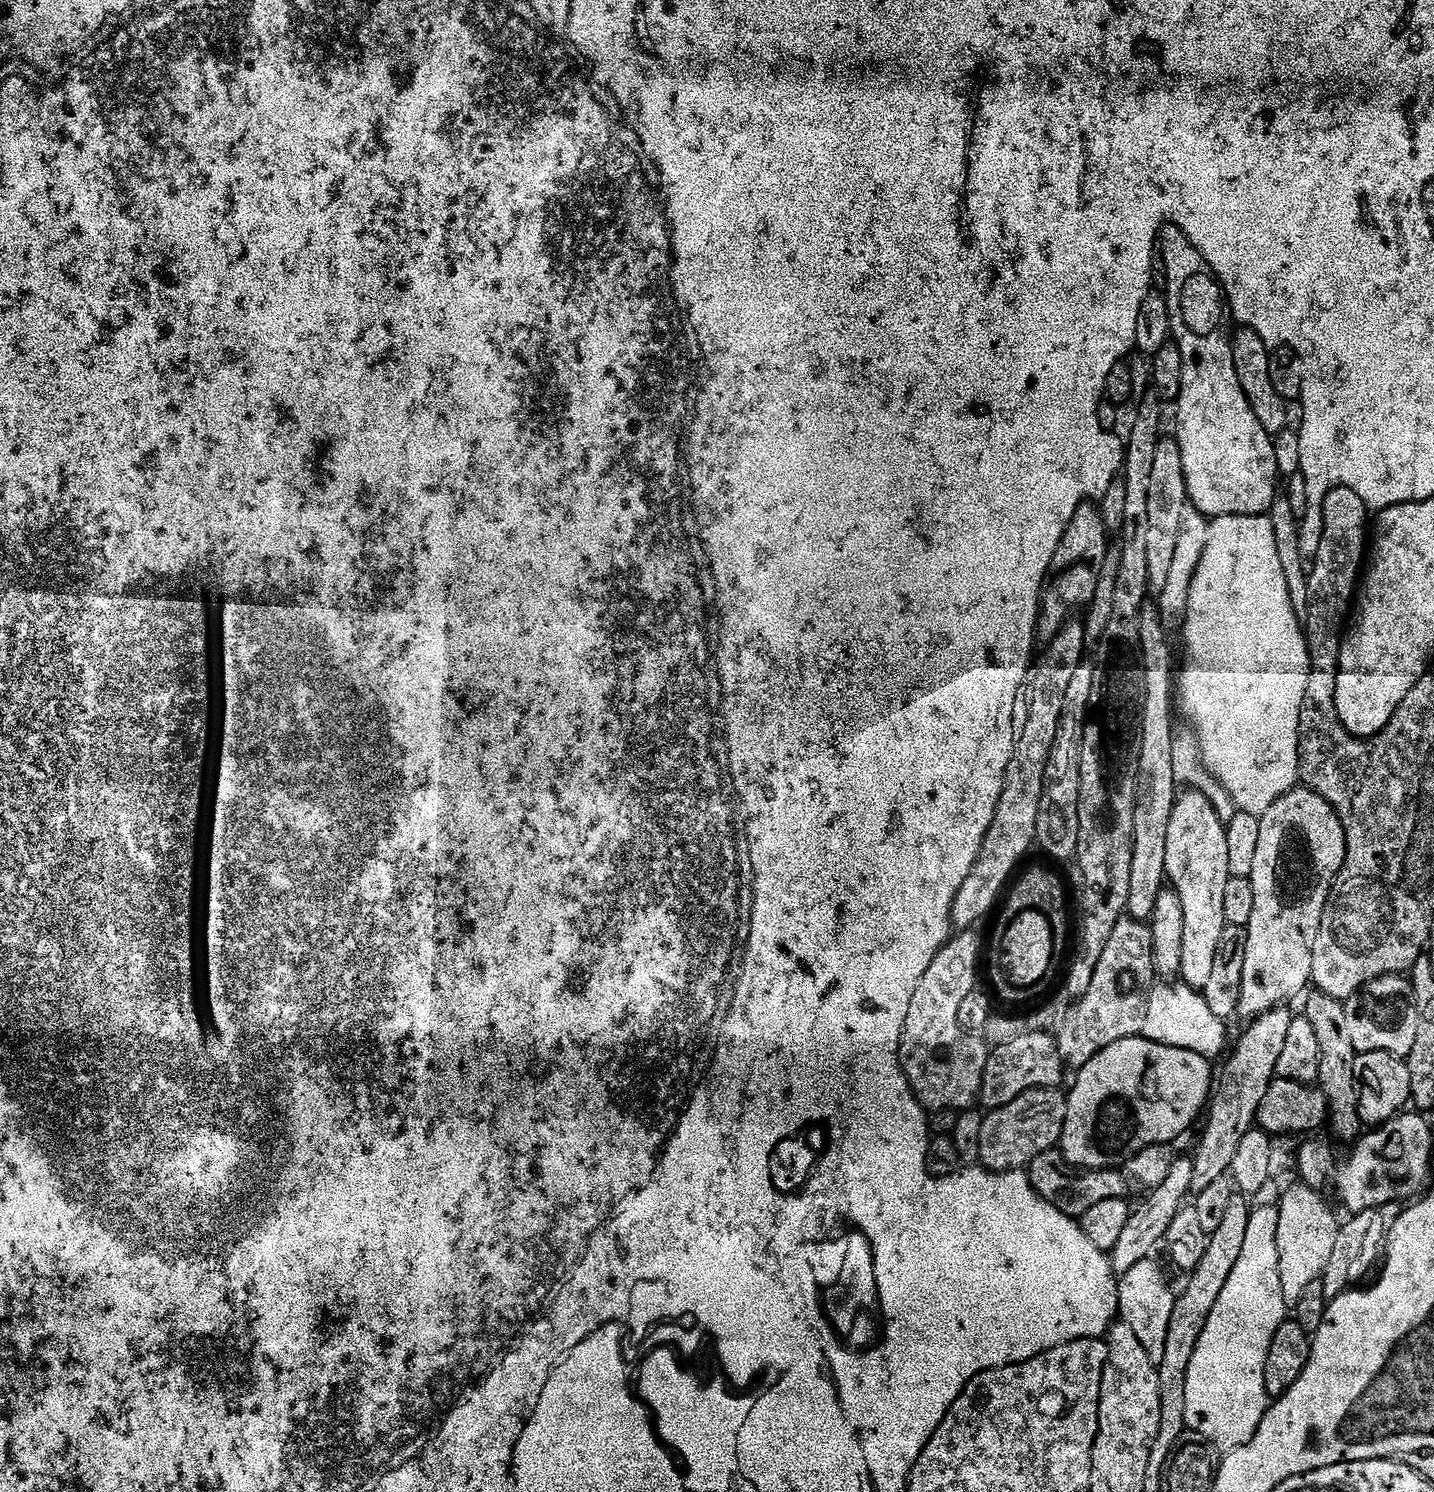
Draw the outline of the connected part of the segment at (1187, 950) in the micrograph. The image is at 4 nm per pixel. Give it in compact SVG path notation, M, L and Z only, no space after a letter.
M1184 790L1176 797L1174 814L1170 814L1170 831L1166 834L1166 877L1174 883L1174 891L1182 898L1184 929L1182 930L1183 983L1203 990L1214 970L1214 954L1226 926L1222 914L1226 882L1232 879L1229 867L1227 827L1214 814L1210 798L1195 790Z

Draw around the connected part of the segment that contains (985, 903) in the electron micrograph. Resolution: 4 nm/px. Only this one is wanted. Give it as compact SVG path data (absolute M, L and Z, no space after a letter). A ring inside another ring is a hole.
M1076 618L1069 620L1066 626L1062 626L1058 635L1047 641L1045 648L1048 649L1041 656L1039 653L1029 667L1028 676L1024 679L1018 698L1014 702L1014 754L1010 758L1010 766L1006 766L1006 778L994 814L994 822L988 827L976 865L972 867L966 882L962 882L958 898L954 898L952 927L956 930L975 929L976 923L992 907L997 907L1002 893L1009 887L1014 873L1021 867L1020 859L1036 844L1038 810L1042 802L1054 738L1058 738L1066 690L1074 679L1078 666L1086 660L1083 623Z

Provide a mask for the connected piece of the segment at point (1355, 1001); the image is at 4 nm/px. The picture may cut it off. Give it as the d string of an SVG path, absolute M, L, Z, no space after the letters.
M1404 974L1395 976L1378 976L1374 982L1370 982L1366 986L1362 986L1359 992L1355 992L1349 1000L1344 1001L1344 1009L1346 1010L1346 1019L1350 1022L1350 1035L1354 1038L1354 1050L1357 1054L1362 1052L1389 1052L1401 1058L1407 1058L1410 1050L1414 1050L1414 1042L1418 1039L1418 1006L1416 1005L1416 985L1409 977Z

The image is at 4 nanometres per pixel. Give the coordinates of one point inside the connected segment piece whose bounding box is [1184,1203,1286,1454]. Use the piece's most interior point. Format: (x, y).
(1226, 1394)

